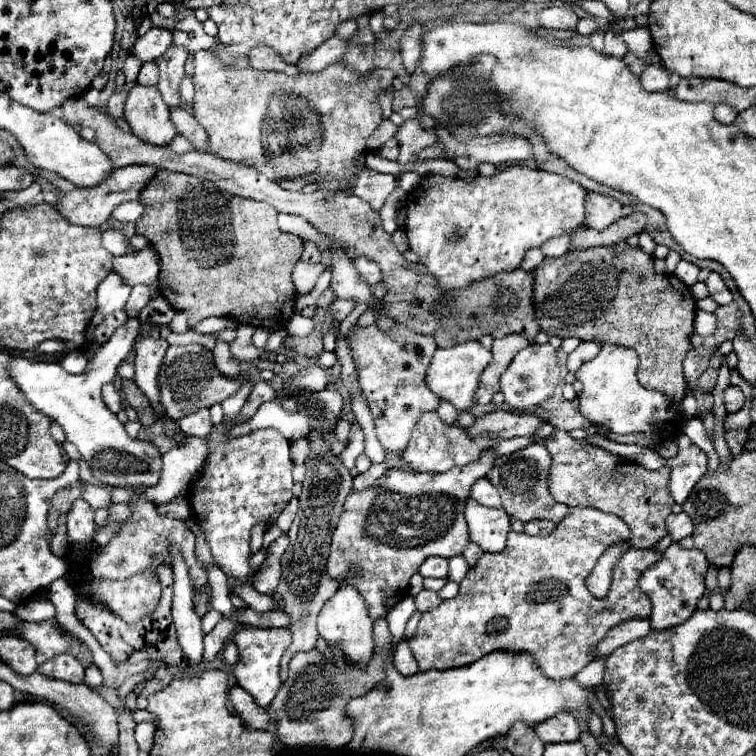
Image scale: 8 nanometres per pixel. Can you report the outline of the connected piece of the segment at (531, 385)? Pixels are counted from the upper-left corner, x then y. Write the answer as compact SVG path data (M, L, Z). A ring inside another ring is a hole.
M531 344L531 348L521 350L507 372L501 376L501 392L505 396L505 404L513 412L531 412L541 402L549 400L555 392L555 386L559 382L559 364L555 356L555 348L551 344Z

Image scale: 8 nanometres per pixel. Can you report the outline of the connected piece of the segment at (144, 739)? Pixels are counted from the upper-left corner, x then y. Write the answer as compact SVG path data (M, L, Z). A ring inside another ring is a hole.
M149 722L137 724L137 728L135 728L135 736L137 736L137 744L139 744L139 748L153 744L153 732L155 732L155 726L153 726L153 724L149 724Z

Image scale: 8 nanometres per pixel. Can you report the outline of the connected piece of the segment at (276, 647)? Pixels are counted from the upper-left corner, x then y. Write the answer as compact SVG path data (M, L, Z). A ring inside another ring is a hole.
M241 628L235 632L233 642L237 644L239 650L239 662L231 664L231 672L235 682L247 690L255 702L263 708L271 704L275 698L277 690L281 688L279 680L279 660L285 654L285 650L291 644L291 632L287 628L277 628L277 630L265 630L265 628Z

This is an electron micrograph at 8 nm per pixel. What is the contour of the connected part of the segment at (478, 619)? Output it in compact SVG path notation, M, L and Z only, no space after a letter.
M589 506L589 508L571 508L569 516L567 516L549 536L543 536L543 538L541 538L541 536L529 536L529 534L525 534L525 532L513 532L513 530L511 530L509 536L507 536L507 546L505 546L505 550L501 550L501 552L497 552L497 554L485 554L485 556L481 556L477 565L469 569L465 578L459 584L461 594L455 598L443 600L439 607L433 610L433 612L423 614L423 618L421 618L421 622L419 622L419 626L417 626L415 636L409 640L409 646L411 646L411 650L413 650L413 656L415 656L417 662L419 662L419 670L431 670L431 668L435 668L435 670L447 670L447 668L467 666L467 664L479 660L481 656L485 656L485 654L489 654L489 652L493 652L493 650L527 650L527 652L531 652L531 654L539 660L539 666L543 668L543 672L545 672L549 678L575 676L577 672L581 672L581 670L593 660L595 646L607 636L607 632L609 632L611 628L615 628L615 626L619 626L619 624L623 624L623 622L627 622L627 620L633 620L633 618L647 620L647 618L651 616L651 600L647 598L647 594L645 594L643 590L639 590L637 582L639 582L641 574L643 574L647 568L651 568L655 562L661 560L661 552L659 552L659 550L653 550L653 548L649 548L649 550L629 548L629 550L621 556L621 560L617 562L617 566L615 566L615 570L613 570L613 582L611 582L609 594L607 594L605 598L595 598L595 596L587 590L587 586L585 586L585 578L587 578L589 572L593 570L597 558L599 558L611 544L617 544L617 542L629 540L629 538L631 538L631 532L629 532L627 524L623 524L623 520L619 520L619 516L601 512L601 510L591 508L591 506Z

